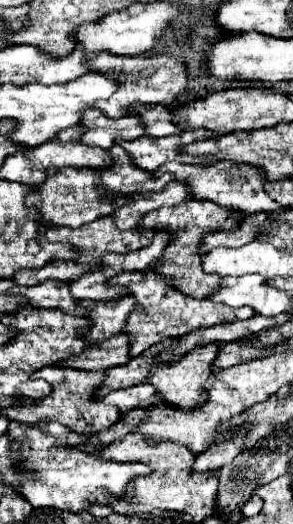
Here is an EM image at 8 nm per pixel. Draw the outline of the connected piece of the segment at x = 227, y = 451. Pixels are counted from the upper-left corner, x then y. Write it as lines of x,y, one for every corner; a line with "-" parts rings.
245,439
223,441
223,443
217,443
217,445
209,447
201,455
197,455
197,461
195,461
193,467
195,467
195,471
221,469
227,463
231,463
231,459
235,459
235,455
239,455
243,451
245,451

